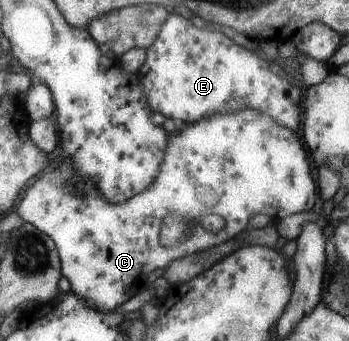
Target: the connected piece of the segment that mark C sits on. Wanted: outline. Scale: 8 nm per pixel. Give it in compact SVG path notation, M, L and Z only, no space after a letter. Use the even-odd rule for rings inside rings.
M250 108L240 109L237 112L229 114L216 114L206 118L202 118L195 124L188 124L180 126L178 133L169 134L169 146L167 147L166 157L162 162L160 173L157 175L156 181L141 194L135 195L132 199L121 204L110 204L105 198L101 196L93 182L86 181L73 168L73 163L70 158L64 159L60 166L54 171L48 172L42 177L38 178L25 191L20 203L16 205L17 212L25 222L30 222L36 225L38 229L47 233L55 242L62 260L63 275L70 281L70 291L77 293L80 298L85 298L88 302L93 302L98 309L103 312L112 312L116 307L124 305L126 301L130 301L134 295L138 295L141 291L146 290L150 285L146 283L146 277L156 271L156 269L166 269L167 265L173 263L174 260L201 252L203 249L208 249L213 245L234 239L238 235L238 231L242 231L249 223L250 216L254 214L262 214L275 222L283 217L295 214L298 212L310 212L314 201L316 201L316 185L314 179L310 175L310 163L308 163L308 155L304 145L298 141L298 137L294 135L294 131L275 122L268 114L261 114ZM177 214L185 218L185 223L192 225L191 233L195 237L193 242L178 243L167 246L161 241L161 231L164 225L165 218ZM208 214L218 214L224 217L227 221L226 227L218 233L208 232L207 229L199 222L202 216Z

